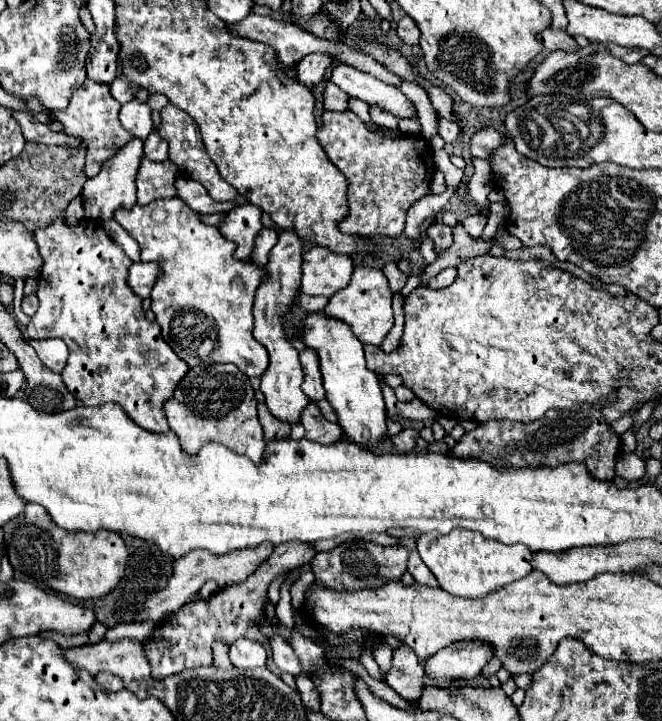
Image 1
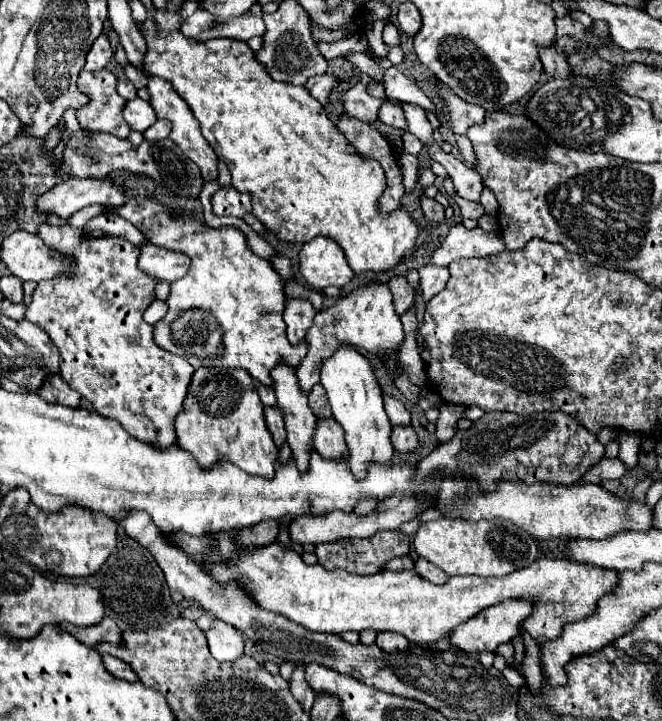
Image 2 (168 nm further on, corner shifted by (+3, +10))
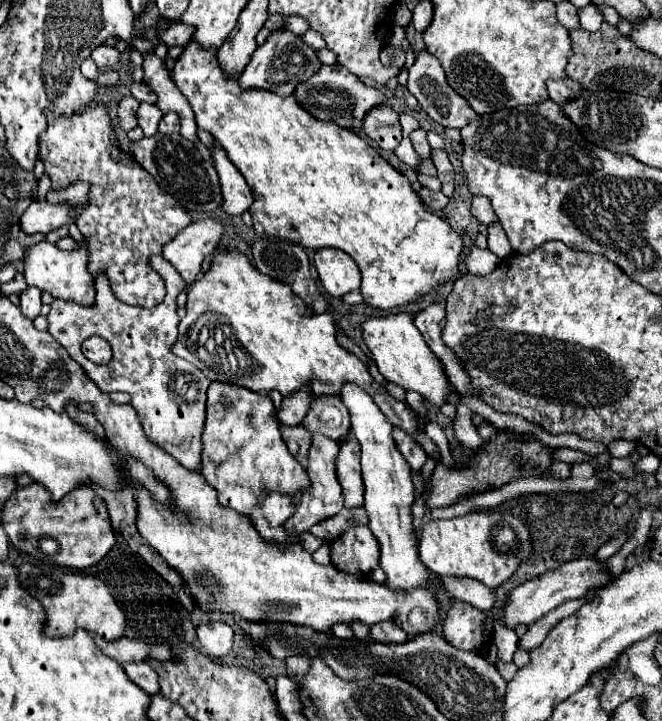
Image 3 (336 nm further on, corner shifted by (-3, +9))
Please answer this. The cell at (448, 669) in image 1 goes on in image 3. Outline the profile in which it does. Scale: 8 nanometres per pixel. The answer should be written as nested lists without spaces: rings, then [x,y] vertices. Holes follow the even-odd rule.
[[[579,558],[579,560],[567,562],[563,566],[563,570],[549,570],[549,572],[513,588],[513,592],[507,598],[507,604],[503,606],[501,624],[511,630],[517,628],[519,624],[529,626],[531,622],[543,618],[547,612],[557,608],[559,604],[563,604],[567,600],[581,598],[589,588],[599,586],[599,584],[607,584],[607,582],[609,582],[609,574],[607,574],[607,568],[603,562],[595,562],[593,558]]]

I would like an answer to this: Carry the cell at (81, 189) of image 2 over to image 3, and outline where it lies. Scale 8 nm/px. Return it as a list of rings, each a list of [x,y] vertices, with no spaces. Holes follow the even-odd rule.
[[[33,200],[31,206],[25,210],[21,216],[21,230],[27,234],[33,232],[51,232],[59,226],[67,226],[69,232],[77,232],[77,226],[73,222],[75,218],[75,206],[63,206],[59,204],[49,204],[47,200]]]

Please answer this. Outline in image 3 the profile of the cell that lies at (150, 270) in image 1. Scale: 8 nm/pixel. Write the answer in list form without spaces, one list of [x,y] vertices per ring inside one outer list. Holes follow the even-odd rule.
[[[201,220],[189,224],[183,232],[177,234],[167,246],[163,246],[163,258],[183,276],[185,284],[191,286],[201,272],[201,264],[205,256],[209,256],[217,242],[221,240],[223,226],[217,220]]]

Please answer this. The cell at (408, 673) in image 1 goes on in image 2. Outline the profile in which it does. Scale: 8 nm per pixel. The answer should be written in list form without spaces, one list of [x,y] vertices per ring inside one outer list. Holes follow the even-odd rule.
[[[377,633],[375,643],[385,651],[401,651],[401,649],[409,647],[409,641],[405,641],[405,637],[401,637],[397,633]]]

